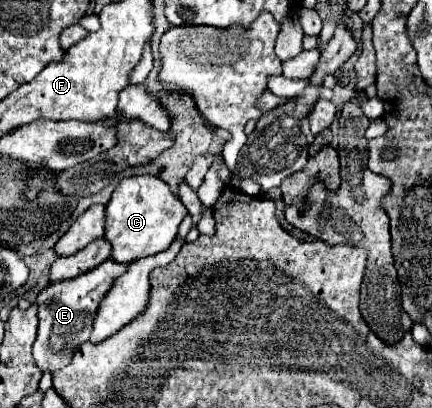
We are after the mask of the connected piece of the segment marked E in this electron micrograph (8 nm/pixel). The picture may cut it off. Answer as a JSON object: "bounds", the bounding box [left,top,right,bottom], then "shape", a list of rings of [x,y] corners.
{"bounds":[34,261,128,371],"shape":[[[104,261],[94,271],[88,271],[86,275],[78,279],[68,279],[62,283],[48,285],[38,295],[38,337],[34,341],[34,363],[42,371],[58,371],[64,369],[70,361],[74,351],[90,339],[90,327],[94,321],[94,311],[98,309],[98,303],[102,301],[102,293],[110,289],[110,281],[114,281],[122,271],[126,271],[128,265],[120,263],[108,263]]]}

